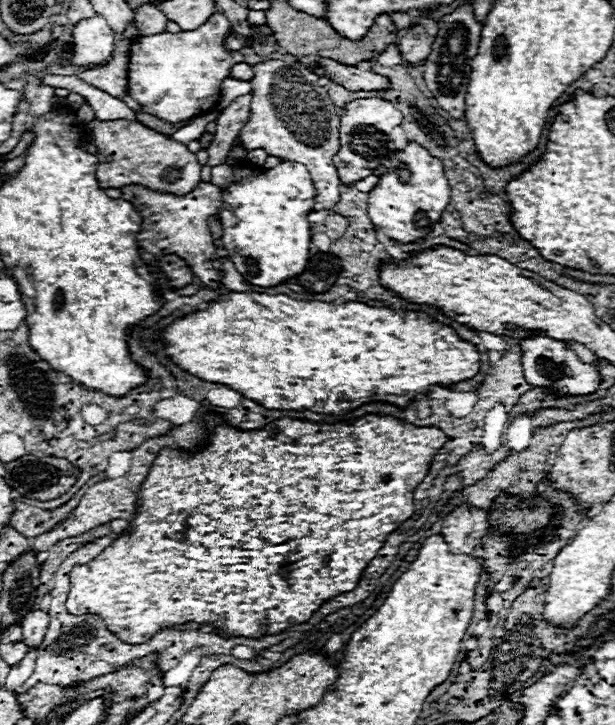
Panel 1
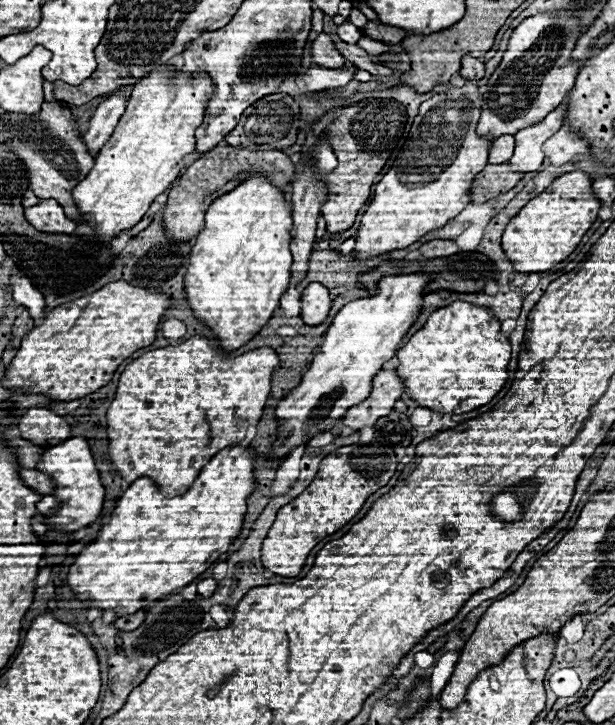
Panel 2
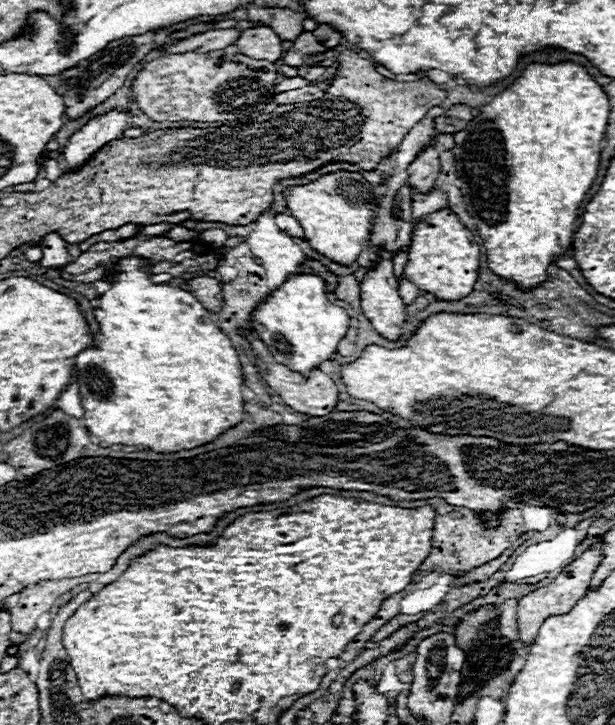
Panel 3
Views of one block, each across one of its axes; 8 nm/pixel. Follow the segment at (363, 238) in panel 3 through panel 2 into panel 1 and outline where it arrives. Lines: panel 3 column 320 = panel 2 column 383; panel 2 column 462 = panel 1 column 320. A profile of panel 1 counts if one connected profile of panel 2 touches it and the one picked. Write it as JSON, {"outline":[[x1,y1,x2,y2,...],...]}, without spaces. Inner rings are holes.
{"outline":[[268,60,252,66,252,104,250,118,240,130,240,138,246,150,264,148,270,156,278,156,290,162,300,162,308,168,312,182,316,184,314,210,328,210,340,200,340,178,332,156,338,152,338,108,330,100,320,78,300,62]]}

